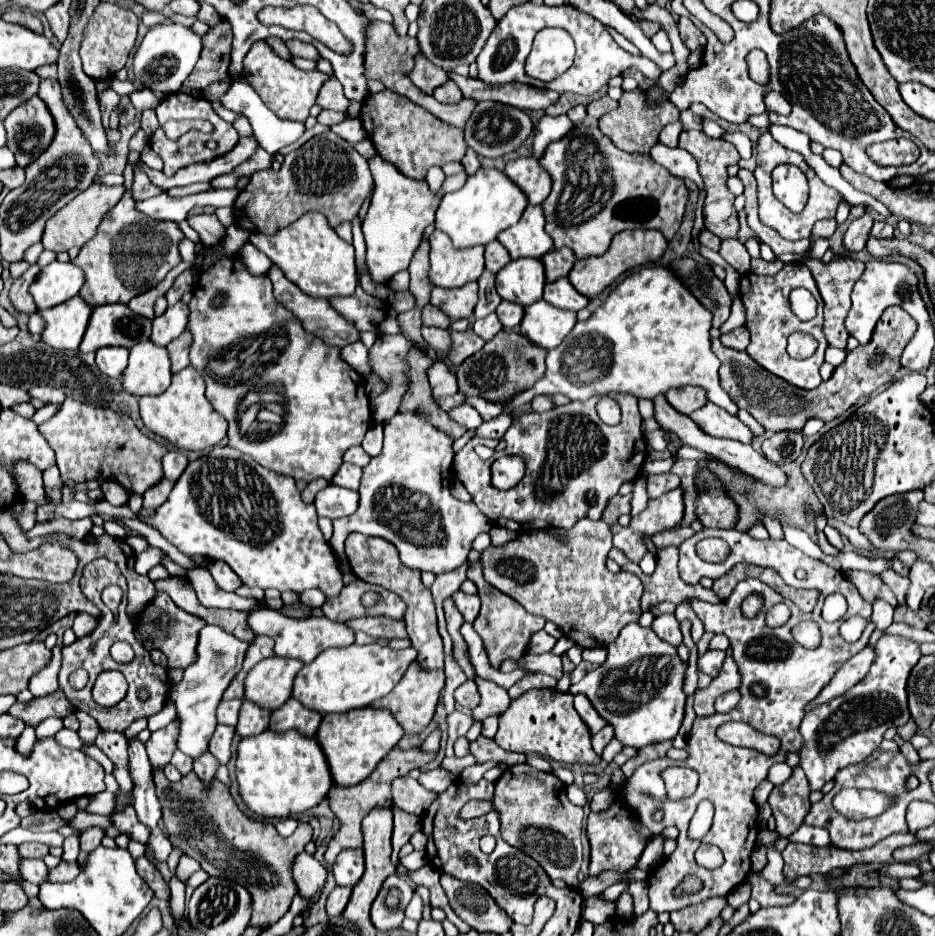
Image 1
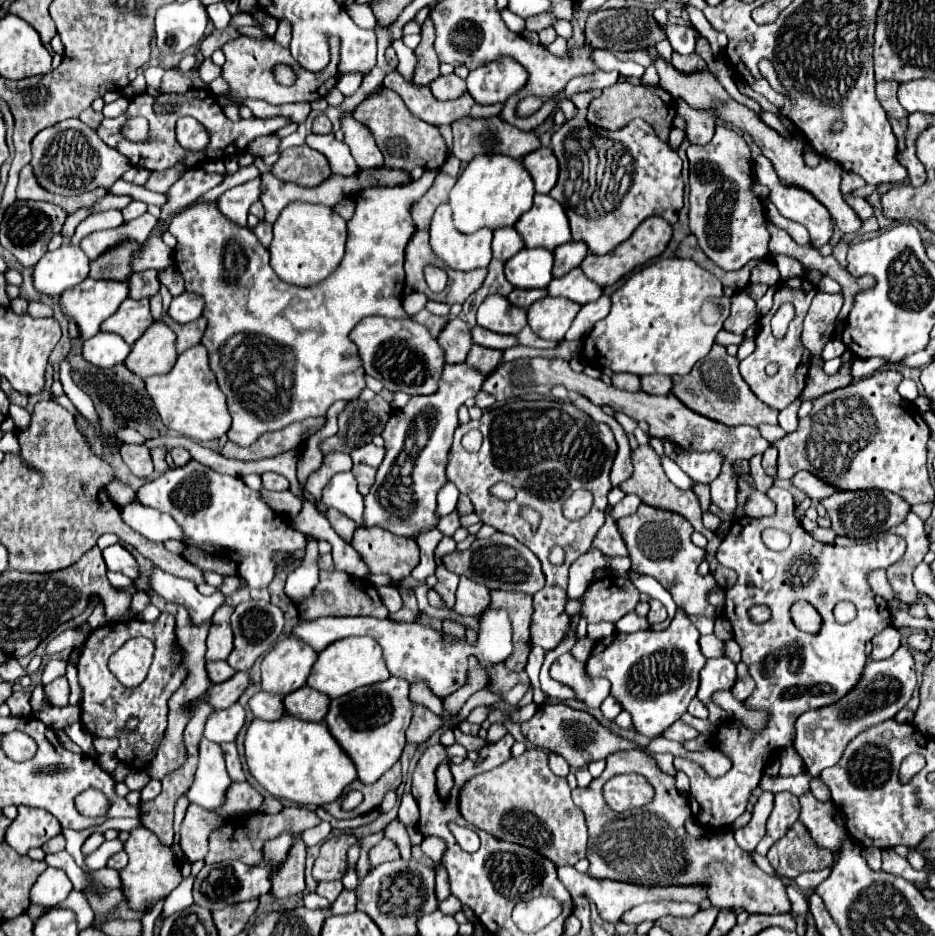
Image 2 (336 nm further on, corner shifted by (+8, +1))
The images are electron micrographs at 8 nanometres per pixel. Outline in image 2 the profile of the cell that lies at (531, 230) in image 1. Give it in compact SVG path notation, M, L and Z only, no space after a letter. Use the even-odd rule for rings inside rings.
M536 195L534 207L518 219L516 229L526 247L544 247L554 251L558 245L564 245L572 239L570 223L562 203L550 195Z

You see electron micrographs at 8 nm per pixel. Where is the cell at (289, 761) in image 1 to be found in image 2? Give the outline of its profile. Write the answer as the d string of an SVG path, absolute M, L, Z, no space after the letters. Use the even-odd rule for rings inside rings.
M284 713L276 721L254 719L246 731L246 763L256 781L274 797L298 805L322 807L340 797L340 793L358 779L352 759L332 739L324 721L300 721Z

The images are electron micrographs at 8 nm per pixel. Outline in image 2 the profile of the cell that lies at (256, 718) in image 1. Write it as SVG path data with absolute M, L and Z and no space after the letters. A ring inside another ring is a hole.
M260 691L250 699L250 709L252 709L254 717L262 717L266 721L274 721L284 715L282 697L266 693L266 691Z

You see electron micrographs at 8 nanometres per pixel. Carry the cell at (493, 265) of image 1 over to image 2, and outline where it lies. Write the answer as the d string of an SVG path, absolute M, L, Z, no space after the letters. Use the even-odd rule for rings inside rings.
M502 227L494 231L494 241L492 241L492 251L496 259L502 259L504 263L516 255L520 249L524 249L524 241L518 235L514 227Z

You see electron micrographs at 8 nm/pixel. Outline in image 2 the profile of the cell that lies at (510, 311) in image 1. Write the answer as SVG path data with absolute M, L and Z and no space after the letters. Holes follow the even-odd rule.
M512 289L512 293L508 295L510 303L516 303L518 307L530 307L534 301L542 299L548 295L548 289Z

